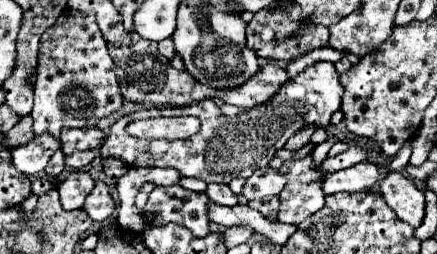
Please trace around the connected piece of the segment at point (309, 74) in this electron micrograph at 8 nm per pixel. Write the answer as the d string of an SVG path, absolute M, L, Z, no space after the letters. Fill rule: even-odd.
M316 63L298 73L298 77L292 77L290 83L286 83L286 87L282 87L282 91L270 99L270 103L242 111L238 117L224 117L212 99L204 99L188 107L160 107L128 113L110 127L108 137L100 147L100 155L102 159L122 159L126 165L134 167L174 167L184 177L196 177L206 183L230 183L234 177L250 177L256 169L266 167L274 157L274 151L284 147L286 139L300 127L308 123L326 127L332 113L340 109L342 93L344 87L334 63ZM176 115L196 115L202 123L198 135L184 141L140 141L126 135L126 123L134 119Z

